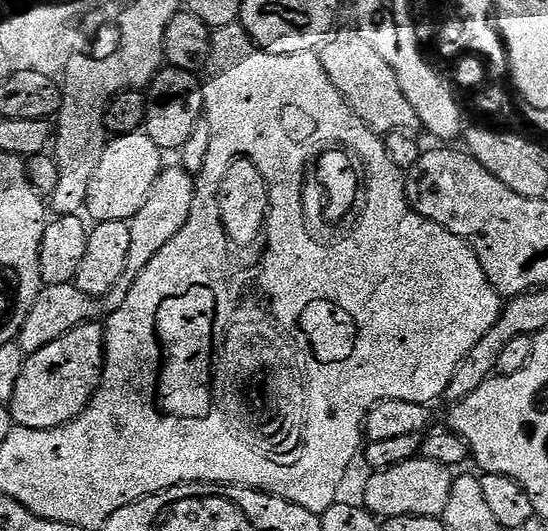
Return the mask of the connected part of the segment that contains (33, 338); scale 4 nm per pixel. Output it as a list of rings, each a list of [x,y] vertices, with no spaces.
[[[163,168],[162,174],[152,187],[151,194],[148,195],[148,203],[144,203],[144,207],[140,207],[137,215],[129,221],[132,231],[132,251],[128,255],[128,267],[124,275],[120,275],[120,283],[116,283],[116,287],[112,287],[112,291],[108,291],[99,301],[80,291],[74,283],[43,287],[36,303],[32,303],[32,311],[28,311],[28,319],[24,319],[24,327],[16,344],[29,355],[48,347],[48,343],[56,343],[56,339],[68,335],[68,331],[85,325],[87,321],[116,312],[120,303],[124,303],[132,283],[136,283],[138,273],[144,271],[144,267],[148,267],[148,263],[152,263],[152,258],[166,246],[168,239],[176,239],[176,231],[180,231],[184,223],[188,223],[188,215],[192,215],[195,184],[195,174],[187,169]]]

